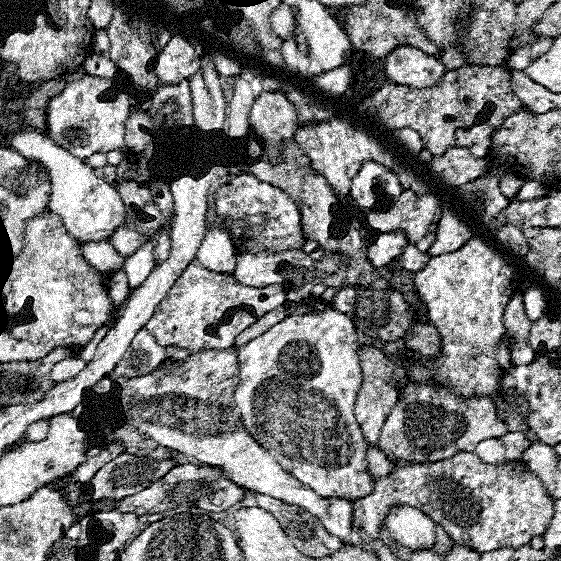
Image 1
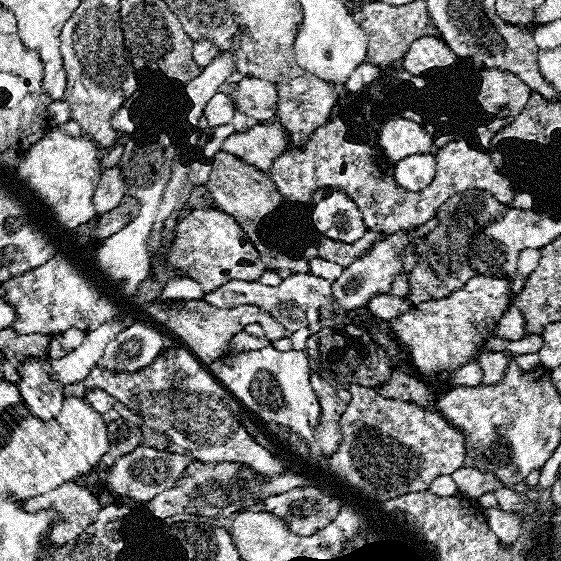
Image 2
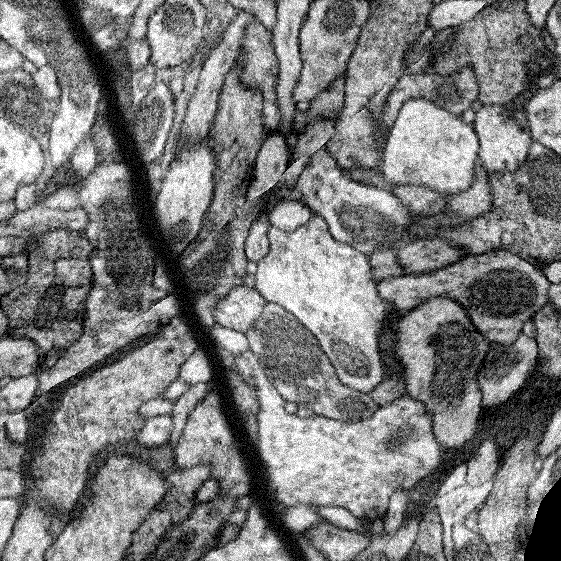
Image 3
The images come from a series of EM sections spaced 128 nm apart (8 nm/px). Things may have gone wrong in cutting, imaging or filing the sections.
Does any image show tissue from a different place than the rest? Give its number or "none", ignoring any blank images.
none

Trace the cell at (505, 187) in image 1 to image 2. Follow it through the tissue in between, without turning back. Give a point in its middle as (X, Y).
(524, 200)

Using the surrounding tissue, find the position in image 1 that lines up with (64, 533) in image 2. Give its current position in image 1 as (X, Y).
(47, 541)

